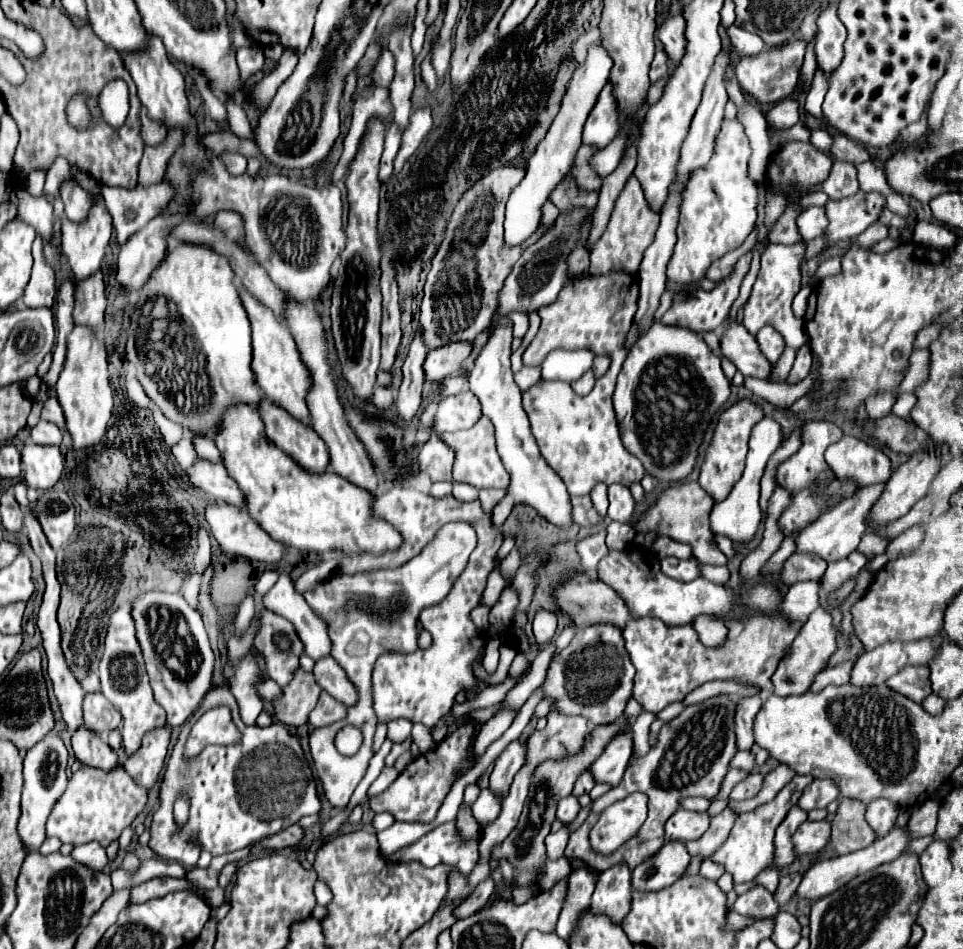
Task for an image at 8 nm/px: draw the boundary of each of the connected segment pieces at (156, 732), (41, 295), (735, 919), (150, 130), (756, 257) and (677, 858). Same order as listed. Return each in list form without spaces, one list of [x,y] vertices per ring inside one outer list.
[[[164,724],[160,728],[150,730],[144,738],[142,738],[142,746],[126,758],[124,768],[126,772],[140,784],[140,786],[154,786],[162,766],[164,766],[164,758],[168,752],[168,744],[170,744],[170,726]]]
[[[38,234],[32,246],[34,254],[34,268],[32,268],[32,278],[26,286],[24,294],[24,304],[30,308],[40,308],[40,306],[52,306],[54,296],[56,296],[56,286],[54,286],[54,270],[44,258],[44,244],[42,236]]]
[[[730,910],[730,914],[728,914],[728,928],[730,928],[730,930],[740,930],[740,928],[744,928],[746,924],[754,924],[754,922],[758,922],[758,920],[760,920],[760,918],[740,916],[738,912]]]
[[[142,116],[142,126],[144,128],[140,128],[140,134],[142,134],[142,140],[146,146],[158,146],[166,138],[166,126],[164,124],[154,122],[148,116]]]
[[[755,246],[751,249],[750,252],[752,254],[752,263],[750,266],[750,270],[748,271],[748,274],[745,276],[744,280],[742,281],[740,291],[739,291],[739,297],[736,299],[736,301],[732,305],[732,308],[729,314],[730,318],[732,319],[736,319],[737,311],[740,309],[743,303],[745,303],[746,300],[749,298],[752,287],[756,281],[758,272],[760,270],[761,255],[758,254],[758,252],[756,252]]]
[[[666,842],[662,850],[632,870],[632,888],[642,892],[662,890],[674,884],[686,870],[690,854],[682,842]]]

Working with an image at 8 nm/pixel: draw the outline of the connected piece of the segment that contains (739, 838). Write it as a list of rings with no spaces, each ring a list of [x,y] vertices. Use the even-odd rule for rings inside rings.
[[[794,776],[794,780],[768,804],[762,804],[760,808],[752,810],[752,812],[744,812],[736,818],[730,836],[726,838],[726,842],[712,854],[710,860],[724,864],[726,872],[730,872],[734,876],[734,882],[750,882],[752,878],[756,878],[758,872],[766,870],[770,866],[770,858],[774,858],[774,832],[778,828],[778,824],[786,818],[786,812],[792,808],[792,798],[794,802],[802,796],[804,788],[814,780],[814,776]]]

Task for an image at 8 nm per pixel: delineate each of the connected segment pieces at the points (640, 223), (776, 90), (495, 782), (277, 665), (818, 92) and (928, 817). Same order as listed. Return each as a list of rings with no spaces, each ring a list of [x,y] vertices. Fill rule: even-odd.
[[[630,176],[622,194],[616,200],[616,206],[612,210],[612,218],[606,226],[606,232],[592,248],[590,274],[602,276],[602,274],[610,274],[610,272],[624,272],[624,274],[636,276],[644,250],[654,242],[654,234],[658,230],[658,218],[660,216],[654,210],[650,210],[650,206],[646,206],[646,198],[640,182],[635,176]]]
[[[790,40],[782,48],[770,48],[758,56],[744,56],[736,66],[736,76],[738,76],[738,82],[744,94],[754,96],[762,104],[770,104],[770,102],[788,98],[798,84],[804,50],[806,50],[804,40]]]
[[[518,740],[506,746],[506,750],[496,758],[494,770],[490,774],[490,790],[496,798],[504,798],[506,790],[510,790],[510,784],[514,780],[514,774],[524,764],[524,748]]]
[[[262,610],[258,622],[260,628],[254,636],[254,648],[264,658],[268,678],[280,686],[286,686],[300,666],[298,660],[304,652],[304,646],[294,626],[286,618],[280,618],[270,610]]]
[[[816,68],[814,72],[814,82],[810,86],[810,92],[808,92],[808,98],[806,98],[806,104],[804,104],[804,110],[816,118],[822,116],[820,108],[822,108],[822,102],[824,102],[824,94],[828,90],[828,78],[826,74],[822,74],[820,68]]]
[[[926,800],[922,802],[922,806],[916,806],[912,810],[912,816],[906,824],[906,830],[912,834],[912,838],[920,838],[920,836],[928,836],[934,834],[938,818],[938,802],[934,800]]]

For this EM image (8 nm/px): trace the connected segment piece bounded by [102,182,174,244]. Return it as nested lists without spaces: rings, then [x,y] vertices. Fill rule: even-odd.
[[[166,182],[146,188],[136,186],[132,190],[102,186],[102,196],[106,210],[112,216],[118,244],[124,244],[130,234],[146,226],[148,220],[154,218],[158,210],[172,200],[172,194],[174,192],[170,186],[166,186]]]

